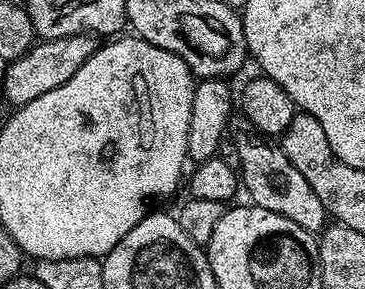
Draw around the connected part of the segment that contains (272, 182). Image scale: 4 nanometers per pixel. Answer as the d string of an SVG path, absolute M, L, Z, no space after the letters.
M234 116L228 121L227 137L238 148L240 165L239 177L243 189L248 189L251 205L261 206L270 212L278 212L278 216L286 216L286 220L294 220L298 228L306 228L313 232L323 231L326 225L326 211L322 200L318 200L314 188L303 178L302 172L290 164L286 152L267 134L257 134L254 124L243 116Z

